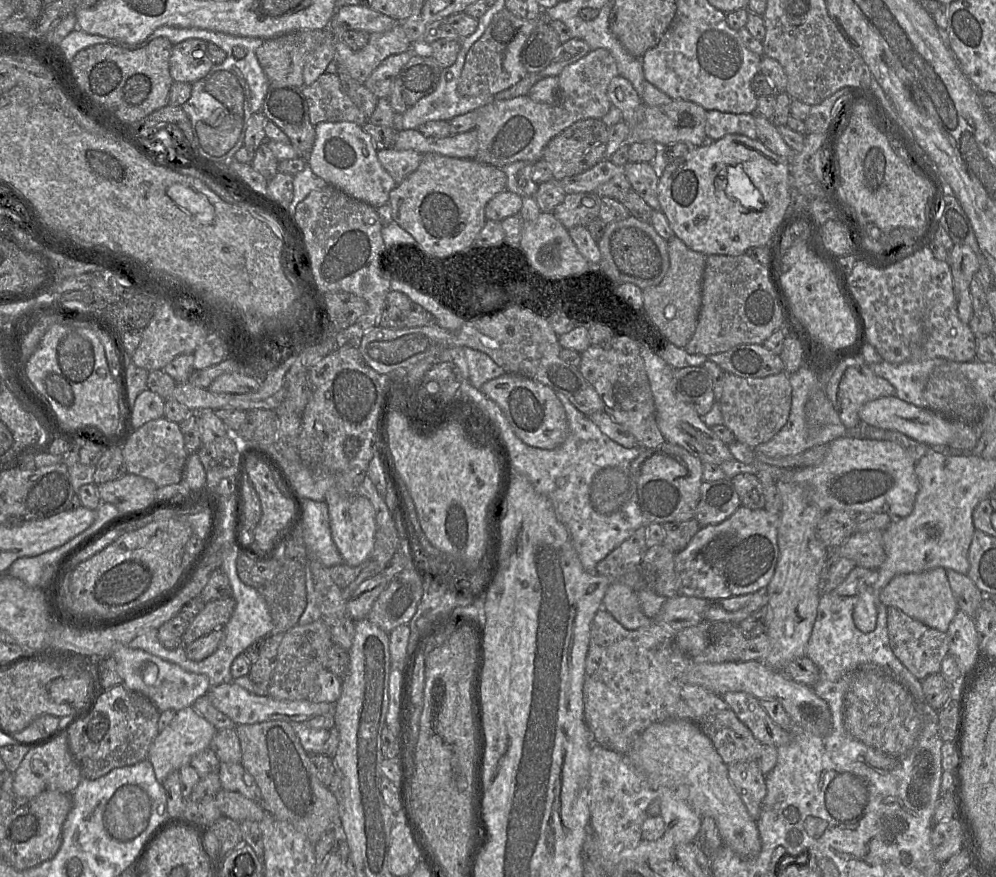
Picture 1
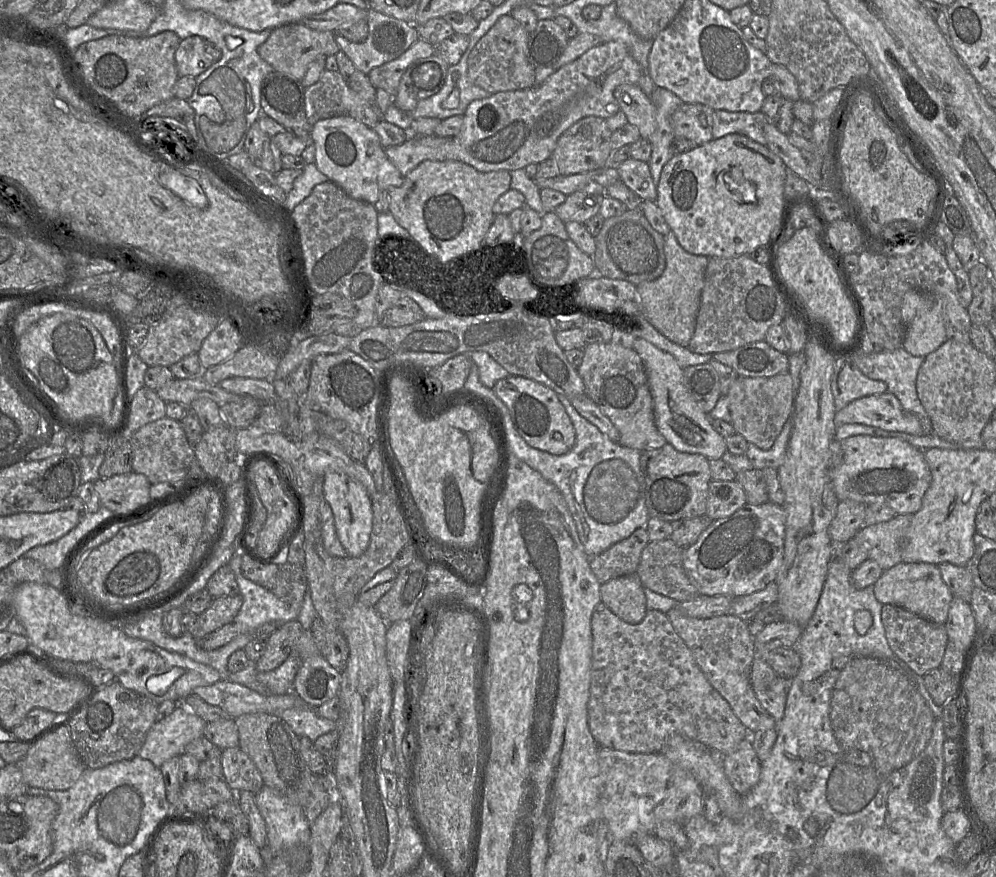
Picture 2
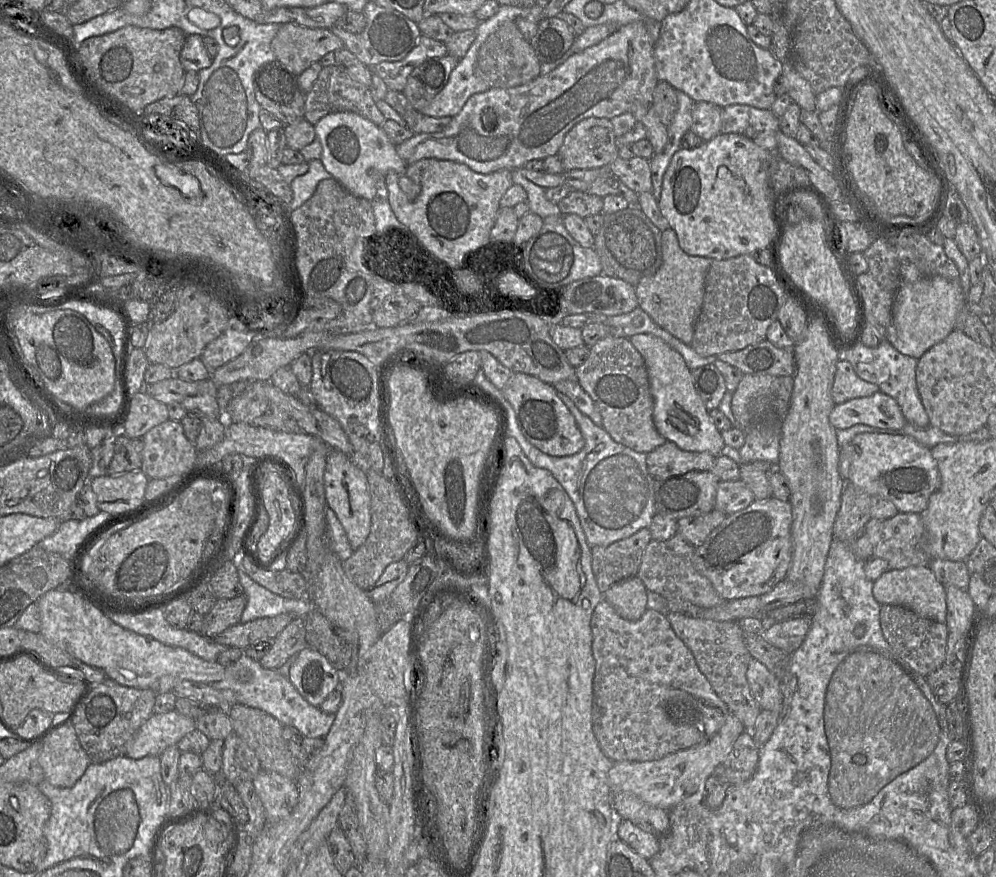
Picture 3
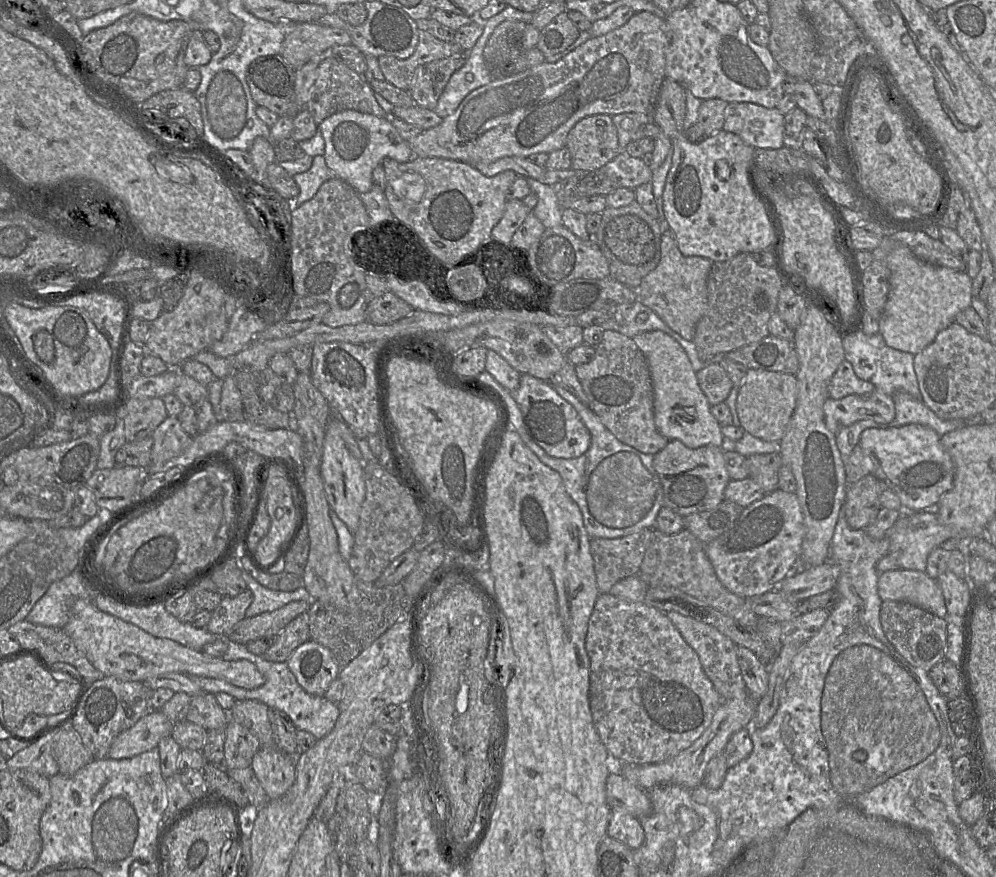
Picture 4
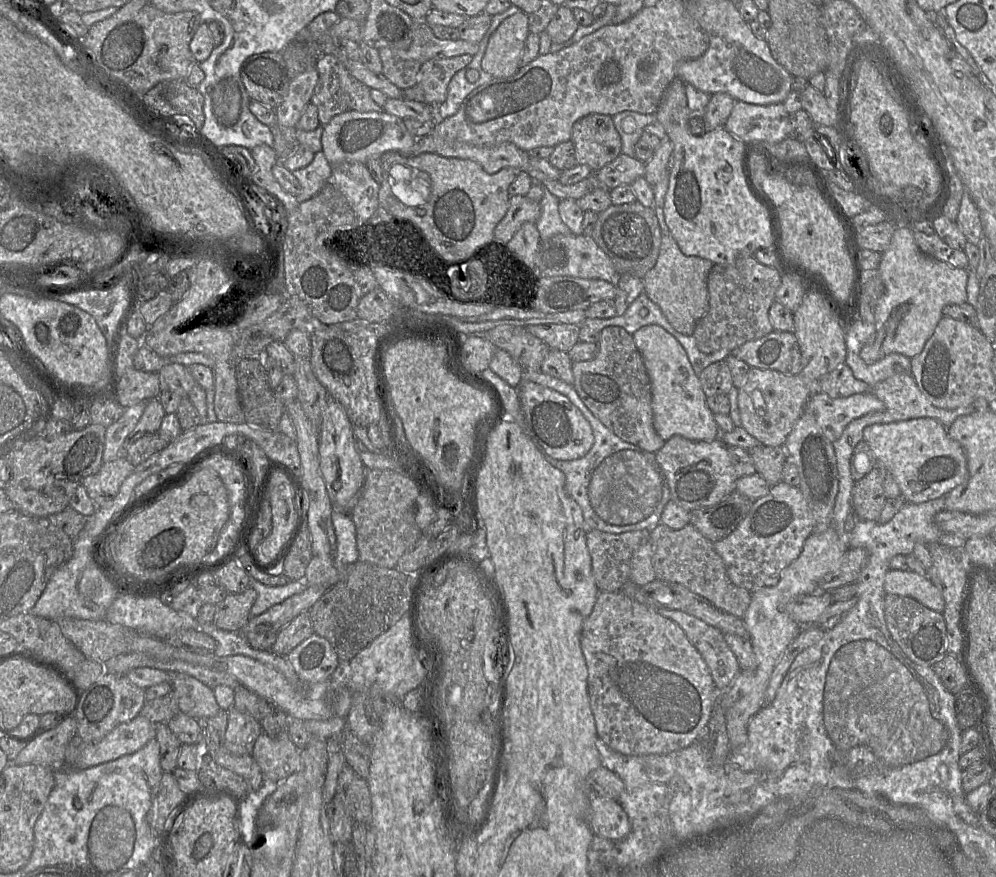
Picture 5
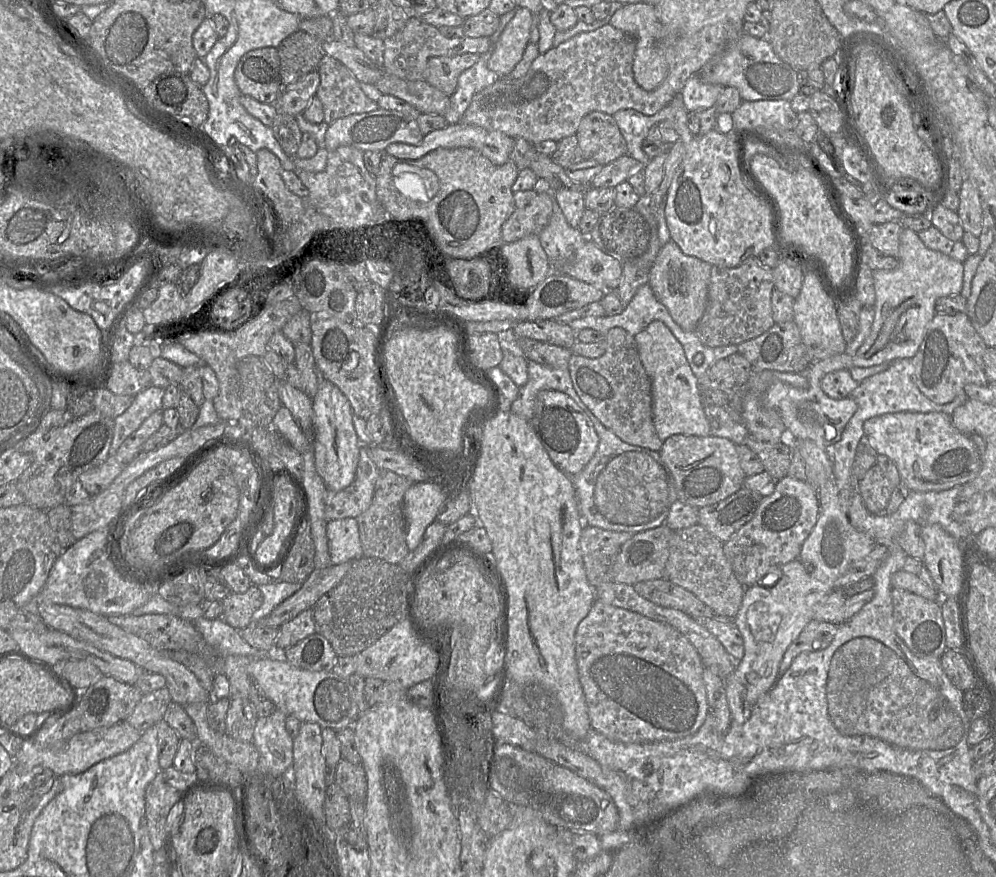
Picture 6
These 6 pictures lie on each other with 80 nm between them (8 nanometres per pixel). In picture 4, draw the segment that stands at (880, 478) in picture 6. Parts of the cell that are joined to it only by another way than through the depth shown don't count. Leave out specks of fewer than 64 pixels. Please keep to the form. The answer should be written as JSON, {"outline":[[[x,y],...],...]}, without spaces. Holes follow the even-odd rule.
{"outline":[[[872,474],[847,485],[843,510],[850,528],[864,529],[875,520],[882,508],[879,495],[885,486],[883,481]]]}

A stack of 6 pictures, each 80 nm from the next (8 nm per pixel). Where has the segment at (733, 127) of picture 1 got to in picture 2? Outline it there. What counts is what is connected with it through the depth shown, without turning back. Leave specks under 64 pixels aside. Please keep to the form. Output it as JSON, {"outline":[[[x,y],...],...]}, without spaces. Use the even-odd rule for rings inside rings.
{"outline":[[[715,110],[712,126],[713,139],[728,134],[741,134],[766,146],[763,127],[768,121],[770,120],[761,111],[749,113]]]}

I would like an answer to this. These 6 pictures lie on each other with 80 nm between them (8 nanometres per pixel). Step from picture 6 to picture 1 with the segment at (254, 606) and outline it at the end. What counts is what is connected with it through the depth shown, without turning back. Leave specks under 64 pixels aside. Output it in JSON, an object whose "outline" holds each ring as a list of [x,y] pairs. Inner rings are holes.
{"outline":[[[232,597],[206,602],[204,608],[190,620],[188,628],[181,636],[182,645],[188,645],[216,628],[223,628],[230,619],[235,604]]]}

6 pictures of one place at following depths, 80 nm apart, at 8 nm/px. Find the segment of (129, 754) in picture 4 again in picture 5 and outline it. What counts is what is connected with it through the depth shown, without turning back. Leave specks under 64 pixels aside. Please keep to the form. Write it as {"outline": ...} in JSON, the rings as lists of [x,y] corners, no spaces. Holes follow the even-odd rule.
{"outline":[[[138,715],[133,720],[114,728],[98,743],[80,745],[80,755],[71,767],[63,769],[85,770],[133,754],[156,737],[156,725]]]}

